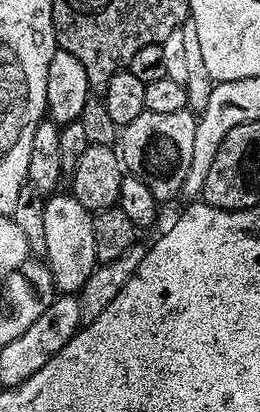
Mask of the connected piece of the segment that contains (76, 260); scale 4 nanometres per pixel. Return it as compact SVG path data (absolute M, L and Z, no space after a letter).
M59 191L48 196L43 206L45 207L45 263L51 272L51 282L60 294L78 294L97 264L97 247L93 243L93 223L91 222L92 210L81 207L81 203L77 203L77 199L67 191Z

